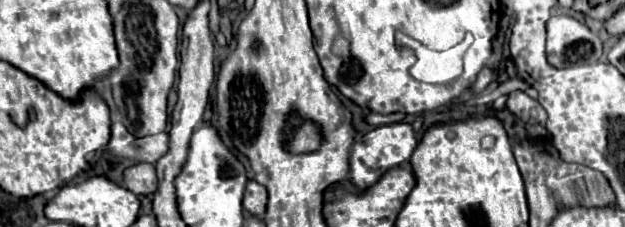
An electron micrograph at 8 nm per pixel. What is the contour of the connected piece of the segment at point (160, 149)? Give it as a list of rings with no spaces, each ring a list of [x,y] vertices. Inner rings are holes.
[[[113,122],[107,152],[119,158],[135,160],[135,162],[155,164],[167,152],[167,132],[135,138],[121,122]]]

